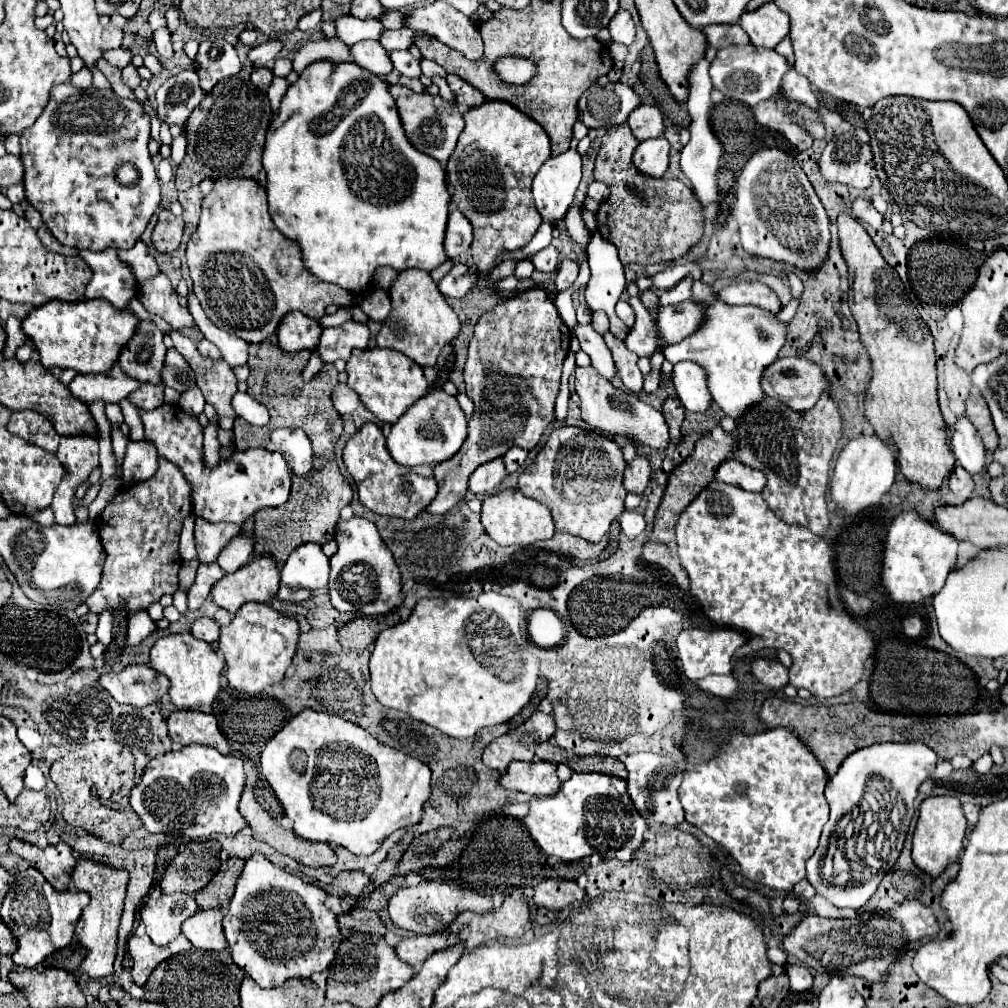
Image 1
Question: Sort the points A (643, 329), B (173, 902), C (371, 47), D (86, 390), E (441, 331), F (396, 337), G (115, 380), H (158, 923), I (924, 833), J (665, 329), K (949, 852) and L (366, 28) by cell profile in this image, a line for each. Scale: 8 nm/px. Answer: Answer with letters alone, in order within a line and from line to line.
A
B H
C
D G
E F
I K
J
L

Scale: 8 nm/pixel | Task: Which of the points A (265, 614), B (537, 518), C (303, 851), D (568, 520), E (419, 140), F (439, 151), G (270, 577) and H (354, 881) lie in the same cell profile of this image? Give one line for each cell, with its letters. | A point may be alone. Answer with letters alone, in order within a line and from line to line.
A
B
C
D
E F
G
H

